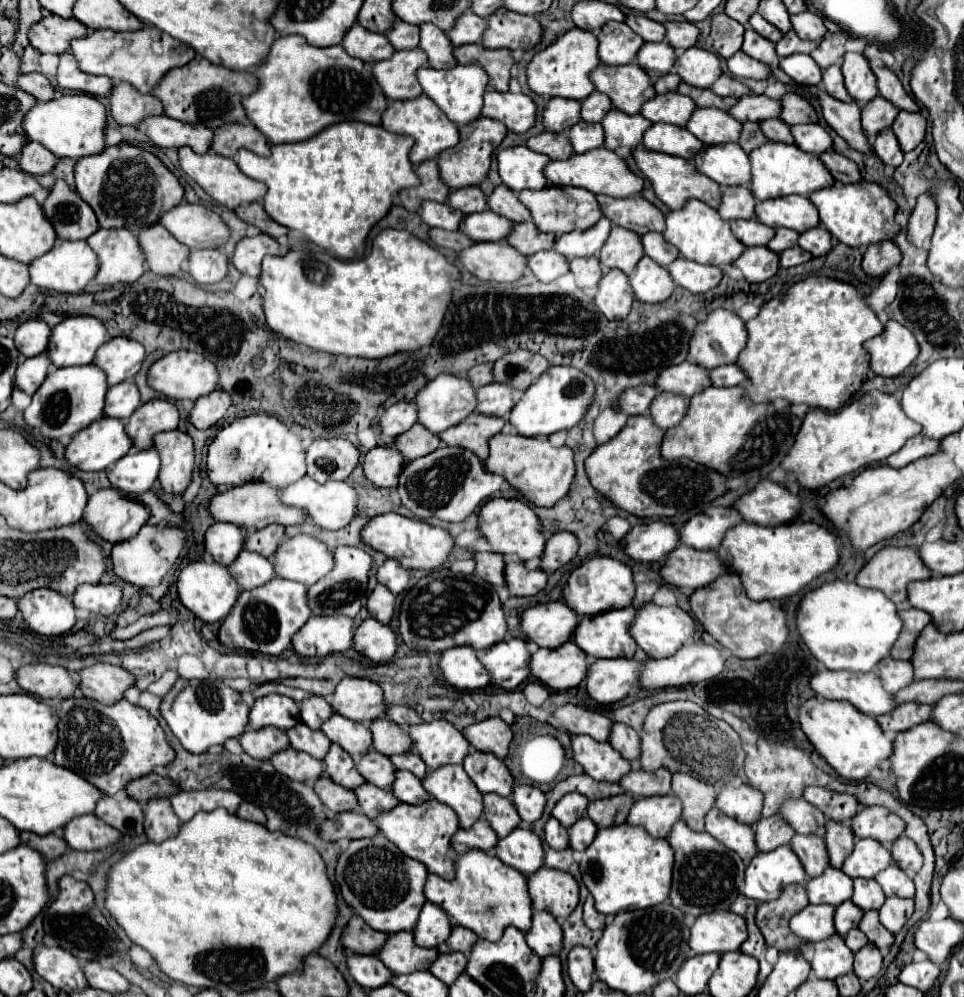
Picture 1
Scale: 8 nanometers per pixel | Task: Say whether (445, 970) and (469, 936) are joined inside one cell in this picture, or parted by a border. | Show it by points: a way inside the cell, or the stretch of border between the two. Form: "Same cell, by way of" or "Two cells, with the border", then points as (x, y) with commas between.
Two cells, with the border (440, 954), (461, 952), (467, 955)

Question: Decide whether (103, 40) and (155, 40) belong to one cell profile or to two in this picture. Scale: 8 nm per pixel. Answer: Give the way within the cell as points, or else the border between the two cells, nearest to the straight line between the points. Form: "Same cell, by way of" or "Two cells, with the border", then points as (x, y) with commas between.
Same cell, by way of (130, 35)

